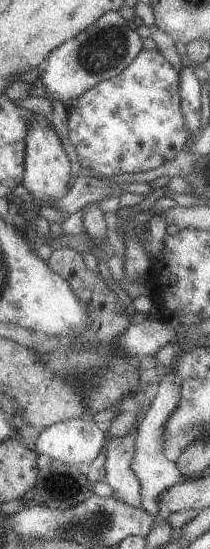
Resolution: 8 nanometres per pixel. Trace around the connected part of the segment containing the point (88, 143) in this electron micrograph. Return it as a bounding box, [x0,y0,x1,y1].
[65,49,190,176]

